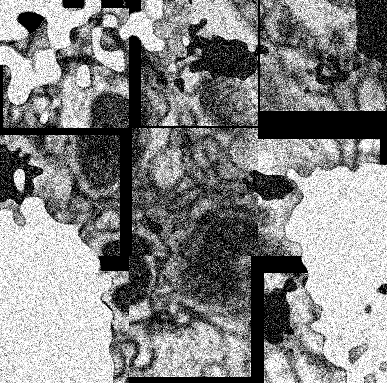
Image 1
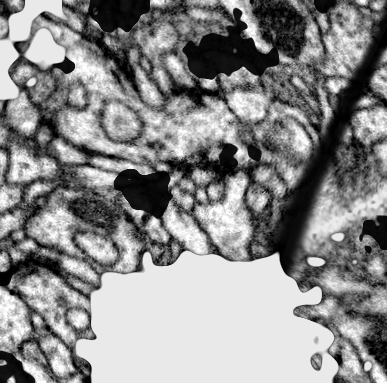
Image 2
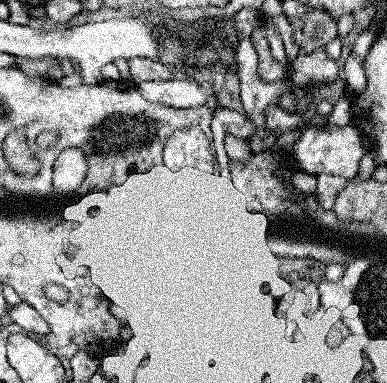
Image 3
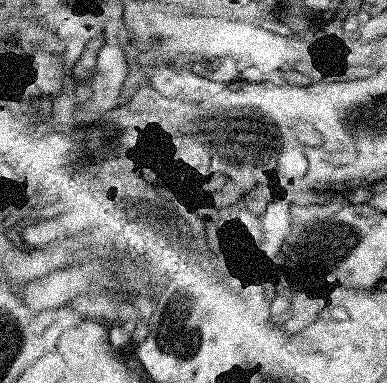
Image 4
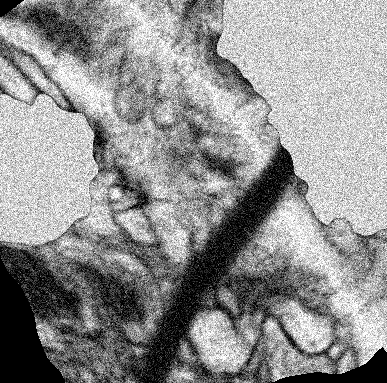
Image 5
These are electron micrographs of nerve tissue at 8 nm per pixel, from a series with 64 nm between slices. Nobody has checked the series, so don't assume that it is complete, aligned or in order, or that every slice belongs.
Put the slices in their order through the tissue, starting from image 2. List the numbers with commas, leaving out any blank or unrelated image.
2, 5, 3, 4, 1

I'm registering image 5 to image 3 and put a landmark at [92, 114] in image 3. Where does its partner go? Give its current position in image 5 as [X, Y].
[142, 156]

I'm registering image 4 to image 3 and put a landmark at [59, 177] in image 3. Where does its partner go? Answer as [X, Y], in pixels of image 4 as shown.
[300, 163]

